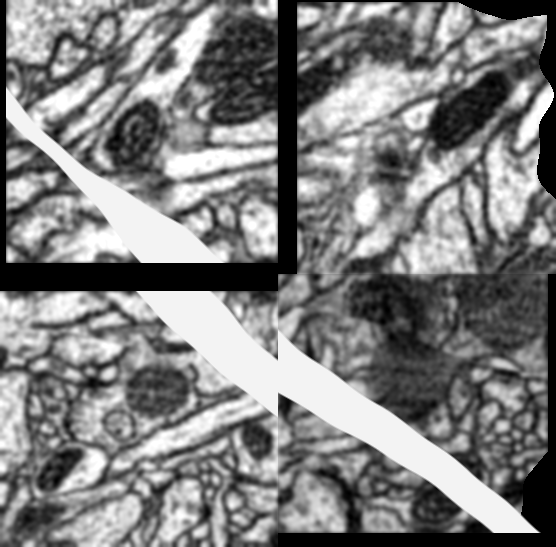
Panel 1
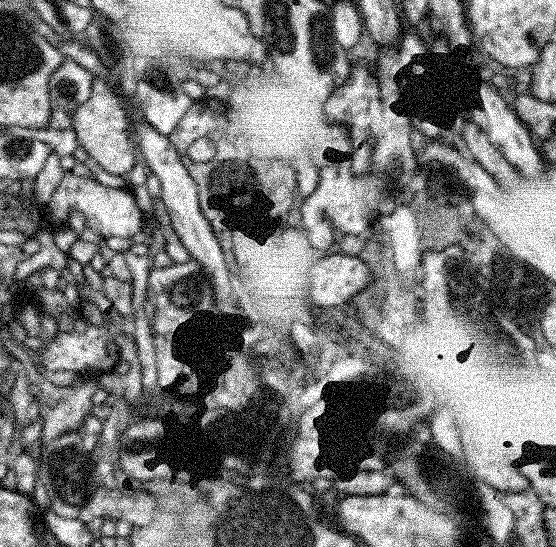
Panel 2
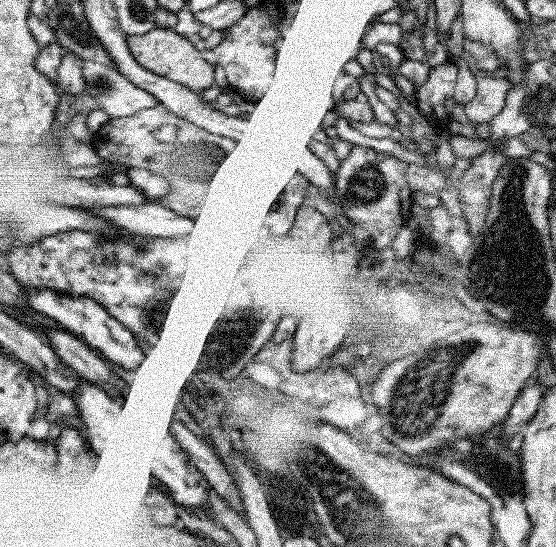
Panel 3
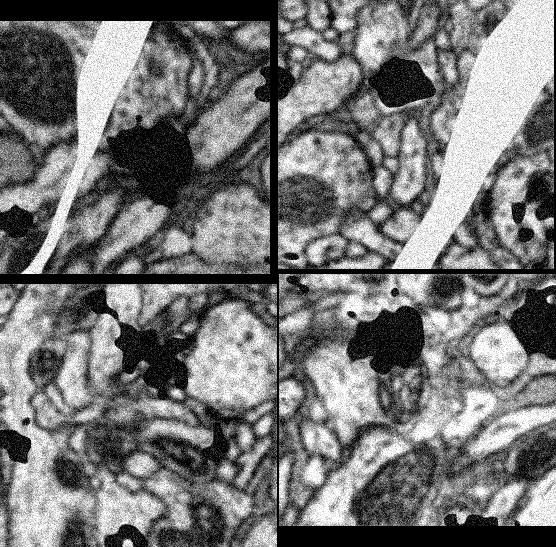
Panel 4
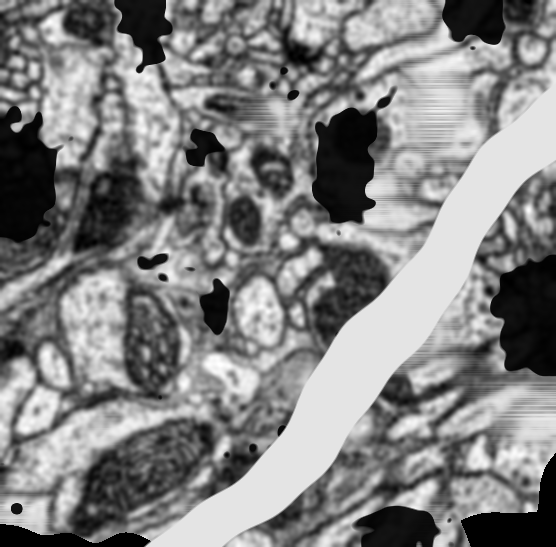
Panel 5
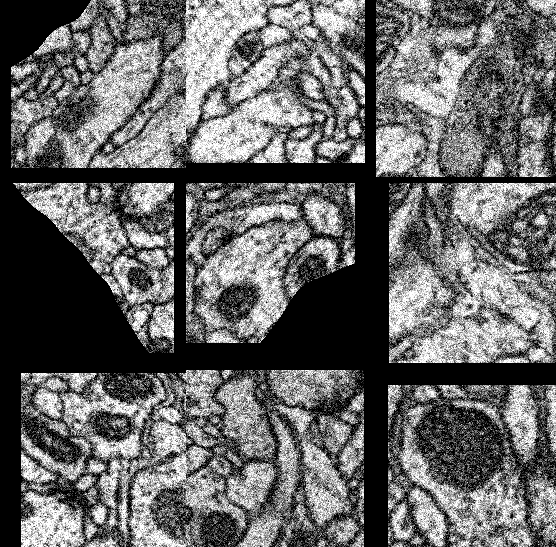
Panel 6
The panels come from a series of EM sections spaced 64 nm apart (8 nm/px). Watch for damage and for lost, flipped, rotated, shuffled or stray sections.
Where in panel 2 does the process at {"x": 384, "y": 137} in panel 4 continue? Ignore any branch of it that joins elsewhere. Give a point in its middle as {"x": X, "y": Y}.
{"x": 209, "y": 79}

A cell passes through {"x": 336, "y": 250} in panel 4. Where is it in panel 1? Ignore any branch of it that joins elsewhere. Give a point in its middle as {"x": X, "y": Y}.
{"x": 107, "y": 374}

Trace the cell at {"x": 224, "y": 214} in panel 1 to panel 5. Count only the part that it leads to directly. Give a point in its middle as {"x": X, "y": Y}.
{"x": 296, "y": 313}

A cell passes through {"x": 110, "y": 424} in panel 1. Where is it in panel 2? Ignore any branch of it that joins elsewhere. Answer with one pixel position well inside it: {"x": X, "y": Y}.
{"x": 202, "y": 150}

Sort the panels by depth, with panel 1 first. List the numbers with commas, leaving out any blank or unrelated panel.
1, 2, 3, 5, 6, 4

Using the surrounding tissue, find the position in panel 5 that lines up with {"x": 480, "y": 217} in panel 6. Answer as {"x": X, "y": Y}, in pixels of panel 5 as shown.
{"x": 114, "y": 303}

